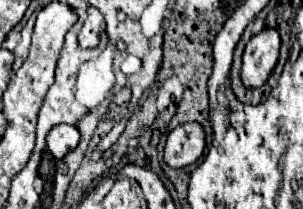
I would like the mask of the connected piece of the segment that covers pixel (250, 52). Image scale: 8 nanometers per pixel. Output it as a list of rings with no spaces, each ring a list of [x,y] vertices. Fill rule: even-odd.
[[[265,28],[247,42],[241,68],[241,80],[247,88],[259,88],[269,78],[277,64],[279,48],[281,38],[275,28]]]

